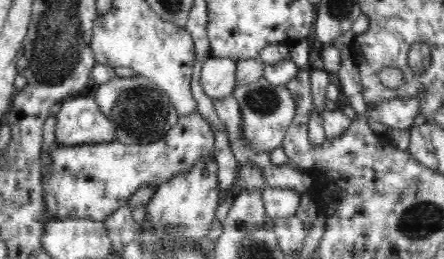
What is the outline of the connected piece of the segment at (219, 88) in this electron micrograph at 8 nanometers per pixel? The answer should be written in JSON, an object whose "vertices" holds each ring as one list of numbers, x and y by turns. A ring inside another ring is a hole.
{"vertices":[[208,58,201,69,200,83,213,101,233,96,236,84,237,62,230,58]]}

